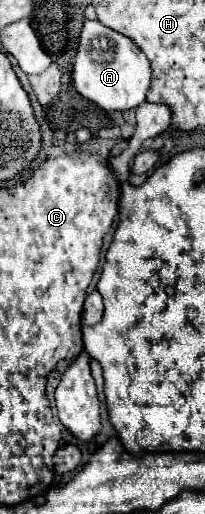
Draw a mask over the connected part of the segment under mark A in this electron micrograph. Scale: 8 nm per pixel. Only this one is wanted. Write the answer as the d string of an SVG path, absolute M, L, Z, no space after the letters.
M86 21L80 33L78 53L72 67L72 81L76 91L104 107L106 111L134 109L146 101L150 87L150 61L144 57L138 45L118 31L102 25L100 21Z

